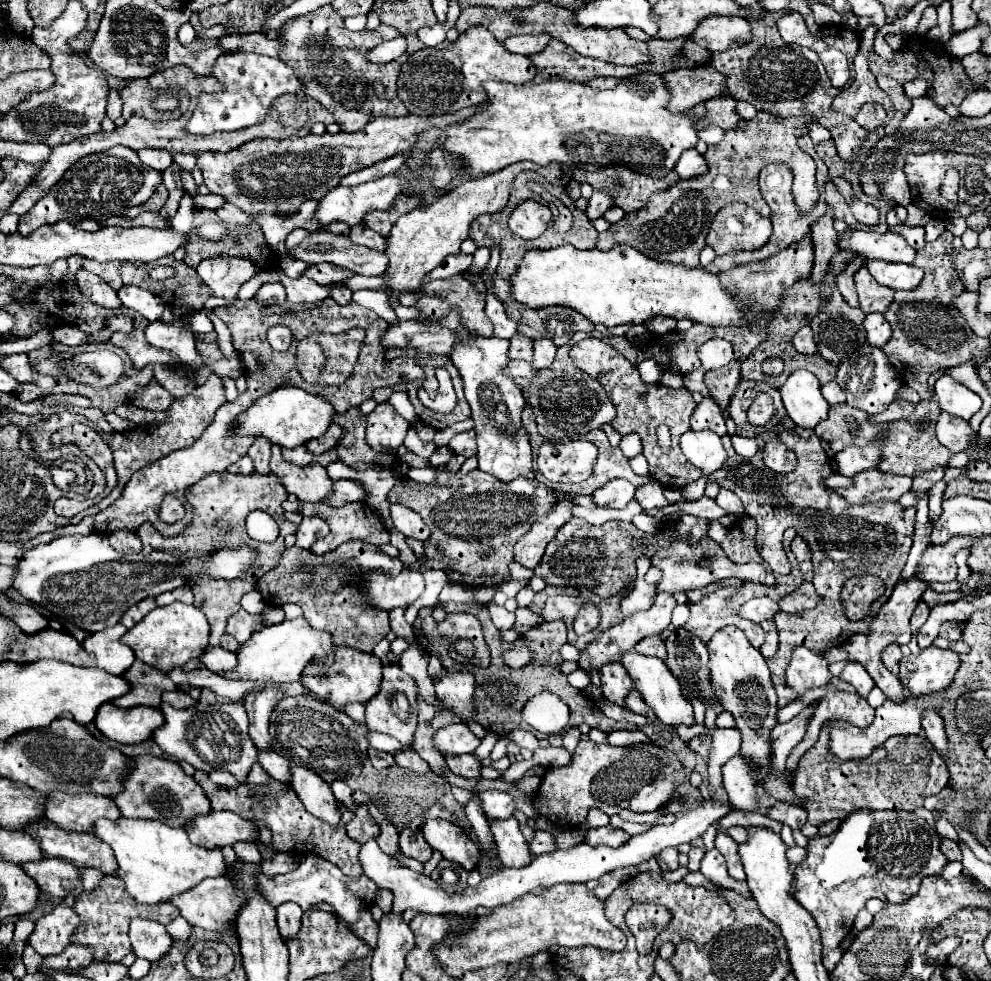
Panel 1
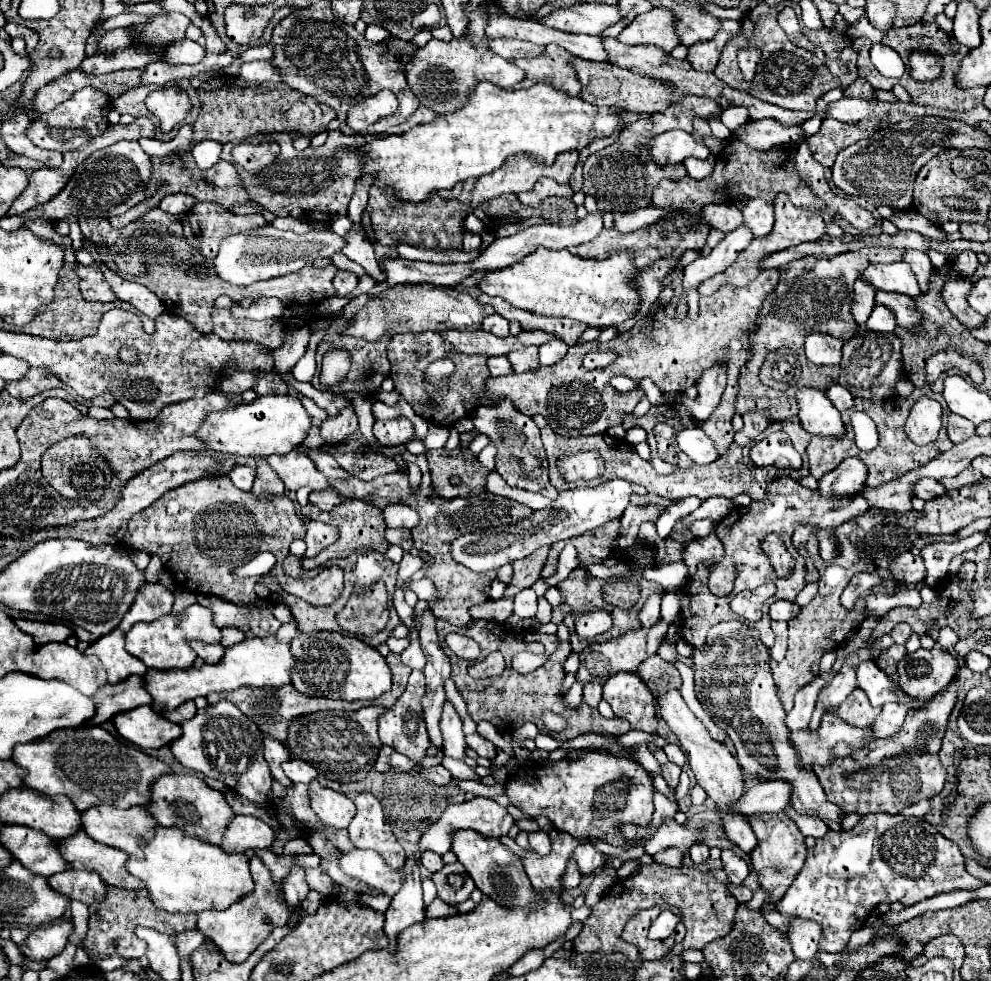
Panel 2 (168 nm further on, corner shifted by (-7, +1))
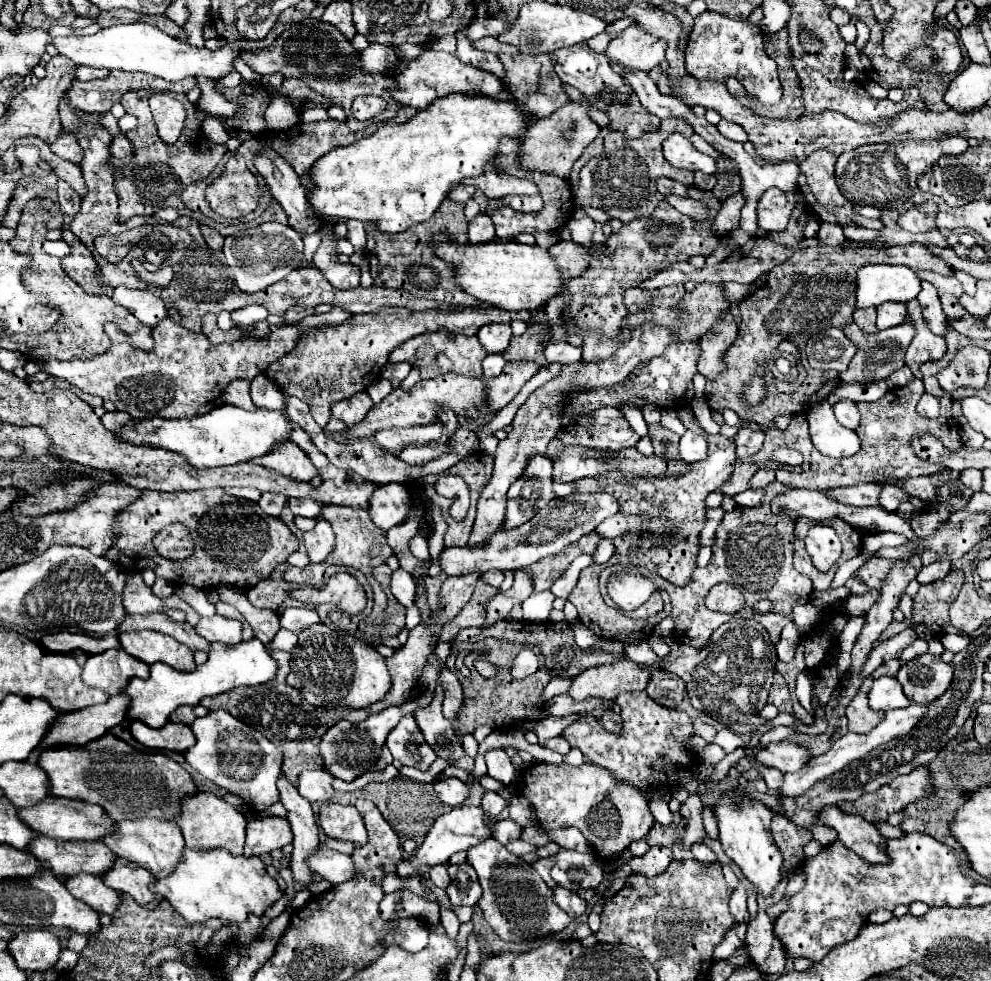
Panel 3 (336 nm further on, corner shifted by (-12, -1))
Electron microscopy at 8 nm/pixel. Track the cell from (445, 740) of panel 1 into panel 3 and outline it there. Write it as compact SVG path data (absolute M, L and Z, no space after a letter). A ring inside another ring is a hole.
M504 750L486 752L488 776L500 780L504 786L510 786L516 780L516 768L510 762L510 756Z

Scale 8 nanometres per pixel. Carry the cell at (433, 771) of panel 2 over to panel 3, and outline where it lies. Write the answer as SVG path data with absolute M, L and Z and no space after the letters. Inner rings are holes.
M454 776L446 778L442 782L436 782L434 788L436 788L436 794L438 794L440 802L446 804L446 806L452 806L452 808L462 806L464 800L468 798L468 786Z

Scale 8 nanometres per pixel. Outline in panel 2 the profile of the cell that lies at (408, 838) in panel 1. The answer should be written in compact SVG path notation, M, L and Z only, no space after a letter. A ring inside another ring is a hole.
M425 850L425 852L421 854L419 860L421 860L421 864L423 864L431 874L443 868L443 860L441 860L441 856L435 854L435 852L431 852L431 850Z

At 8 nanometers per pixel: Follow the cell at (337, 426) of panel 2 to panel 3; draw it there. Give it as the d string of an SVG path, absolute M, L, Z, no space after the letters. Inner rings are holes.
M358 392L354 396L350 396L348 400L340 400L332 404L332 416L340 418L346 422L346 426L350 424L358 424L360 420L364 420L364 416L368 414L368 410L374 406L372 398L368 396L368 392Z

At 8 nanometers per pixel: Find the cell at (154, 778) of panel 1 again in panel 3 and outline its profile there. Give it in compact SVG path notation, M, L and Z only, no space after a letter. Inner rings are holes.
M198 792L192 798L184 798L182 812L176 818L176 822L180 824L180 830L186 840L186 848L190 848L190 850L226 848L236 856L242 854L246 818L234 806L230 806L226 800L222 800L210 792Z

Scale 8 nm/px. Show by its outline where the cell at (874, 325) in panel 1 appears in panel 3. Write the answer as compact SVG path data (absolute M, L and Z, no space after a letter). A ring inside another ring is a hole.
M880 304L876 310L878 310L876 326L880 330L898 326L906 320L906 304Z

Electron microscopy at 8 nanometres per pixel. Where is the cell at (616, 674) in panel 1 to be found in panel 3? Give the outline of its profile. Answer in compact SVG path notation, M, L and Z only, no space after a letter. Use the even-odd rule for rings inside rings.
M624 692L616 698L616 704L622 708L622 734L605 733L596 717L585 714L564 728L562 738L566 738L572 748L578 748L586 762L608 770L618 782L628 782L640 792L672 792L678 788L680 770L692 770L700 764L698 758L686 750L686 740L694 734L690 716L682 710L660 706L646 692Z

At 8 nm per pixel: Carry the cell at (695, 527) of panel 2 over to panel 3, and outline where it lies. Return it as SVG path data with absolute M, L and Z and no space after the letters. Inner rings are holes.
M618 512L616 516L612 516L612 518L606 518L600 526L596 526L596 534L598 536L602 536L602 538L618 538L618 536L622 536L626 530L630 530L630 528L634 528L634 526L638 526L640 524L640 516L636 516L636 518L632 518L632 516L624 516L622 512Z

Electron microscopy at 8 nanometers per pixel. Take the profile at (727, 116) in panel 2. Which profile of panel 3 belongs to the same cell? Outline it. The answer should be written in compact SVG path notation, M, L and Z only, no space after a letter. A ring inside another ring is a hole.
M720 120L718 122L718 132L722 134L722 136L726 136L726 138L732 138L732 140L738 140L744 144L744 142L748 142L748 134L744 132L744 128L740 128L738 124L734 124L734 122L728 122L728 120Z

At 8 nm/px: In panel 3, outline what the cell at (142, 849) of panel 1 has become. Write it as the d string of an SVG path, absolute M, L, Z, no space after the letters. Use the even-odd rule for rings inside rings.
M184 850L184 862L180 862L180 866L176 868L176 872L172 872L172 876L158 880L156 884L152 884L152 888L156 888L156 894L164 896L172 908L176 908L176 912L180 912L188 922L198 924L210 918L220 918L222 922L244 922L248 920L250 914L254 916L264 916L264 912L278 902L284 892L278 888L276 880L266 872L266 864L258 858L258 856L232 856L228 850Z

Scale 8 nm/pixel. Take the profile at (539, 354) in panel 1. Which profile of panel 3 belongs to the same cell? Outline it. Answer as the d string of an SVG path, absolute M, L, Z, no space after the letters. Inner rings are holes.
M568 342L548 344L548 350L546 352L548 352L548 358L552 362L558 362L558 364L572 364L572 362L582 360L582 348L572 346Z

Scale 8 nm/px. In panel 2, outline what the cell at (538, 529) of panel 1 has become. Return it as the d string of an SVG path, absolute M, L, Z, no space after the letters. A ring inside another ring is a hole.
M541 546L539 550L535 550L525 560L515 560L513 562L513 570L515 570L513 580L507 586L503 596L515 596L517 592L531 588L533 582L537 582L541 578L541 570L547 562L547 554L549 554L549 546Z

